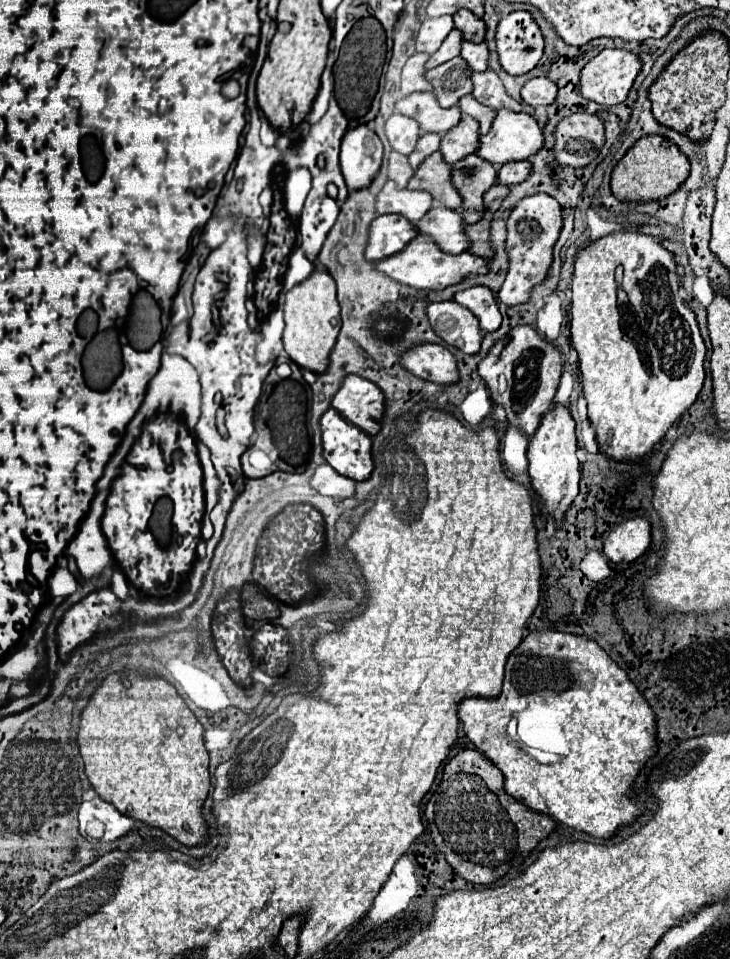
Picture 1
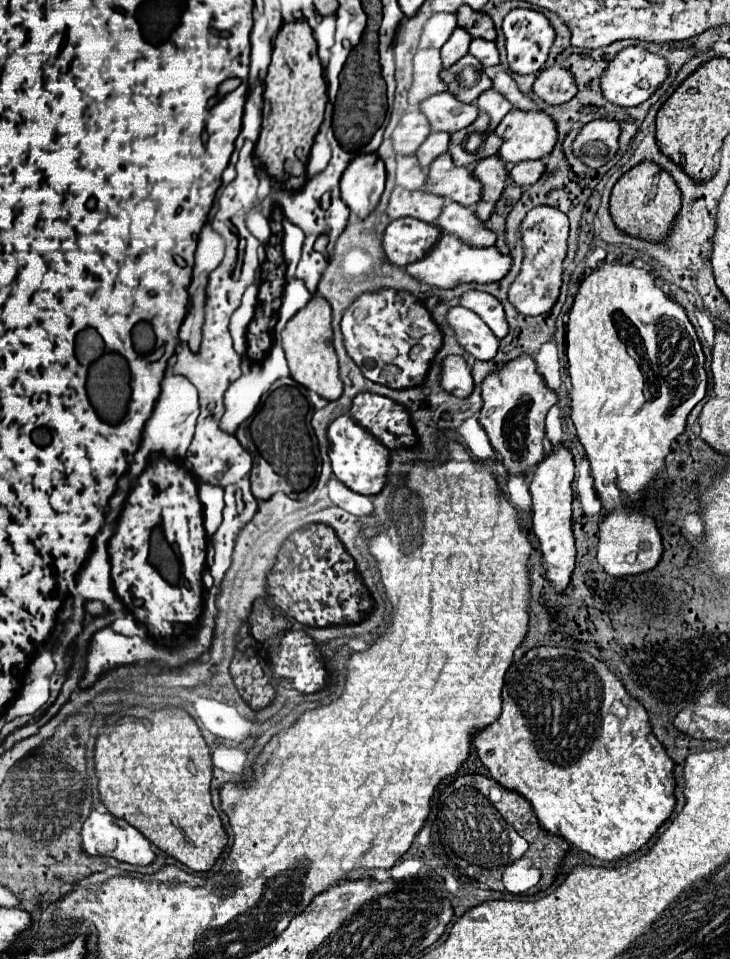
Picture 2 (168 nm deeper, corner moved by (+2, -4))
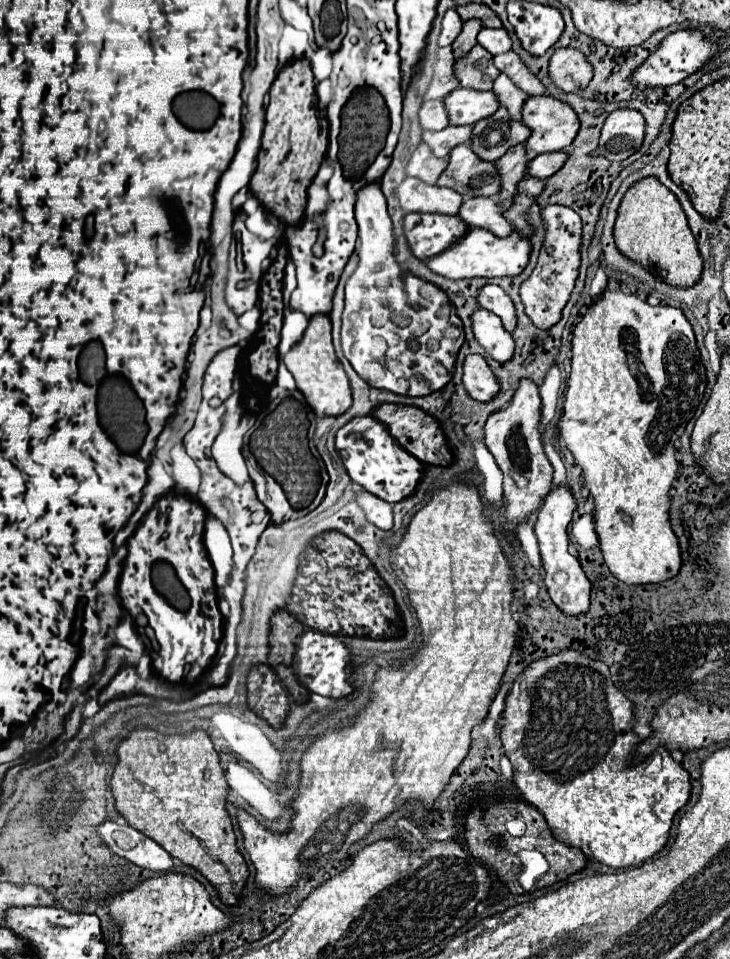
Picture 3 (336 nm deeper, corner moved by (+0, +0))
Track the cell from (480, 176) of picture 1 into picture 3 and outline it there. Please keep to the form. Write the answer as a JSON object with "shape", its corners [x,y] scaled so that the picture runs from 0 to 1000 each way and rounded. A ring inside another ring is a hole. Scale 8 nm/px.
{"shape":[[[704,151],[685,166],[679,166],[677,172],[682,174],[682,180],[688,182],[688,199],[682,201],[682,212],[690,220],[699,216],[699,212],[707,203],[707,193],[721,180],[723,162],[718,157],[718,151]]]}

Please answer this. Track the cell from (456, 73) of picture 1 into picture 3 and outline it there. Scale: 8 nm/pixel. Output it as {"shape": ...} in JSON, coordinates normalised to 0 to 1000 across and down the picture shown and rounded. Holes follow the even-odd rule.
{"shape":[[[652,47],[638,59],[622,66],[622,78],[630,84],[630,89],[638,93],[671,95],[685,74],[677,70],[674,57],[658,47]]]}

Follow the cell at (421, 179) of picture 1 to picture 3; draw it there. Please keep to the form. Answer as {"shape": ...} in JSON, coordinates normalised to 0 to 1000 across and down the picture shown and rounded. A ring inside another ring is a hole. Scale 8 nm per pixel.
{"shape":[[[633,149],[616,157],[611,178],[597,193],[616,195],[636,205],[674,205],[685,199],[685,185],[677,170],[655,166],[641,149]]]}

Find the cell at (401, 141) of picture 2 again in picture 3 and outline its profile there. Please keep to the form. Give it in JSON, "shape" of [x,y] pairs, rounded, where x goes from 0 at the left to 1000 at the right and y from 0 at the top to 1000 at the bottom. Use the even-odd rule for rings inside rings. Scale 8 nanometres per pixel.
{"shape":[[[581,105],[573,122],[575,122],[575,132],[581,137],[603,137],[614,130],[614,122],[605,105]]]}

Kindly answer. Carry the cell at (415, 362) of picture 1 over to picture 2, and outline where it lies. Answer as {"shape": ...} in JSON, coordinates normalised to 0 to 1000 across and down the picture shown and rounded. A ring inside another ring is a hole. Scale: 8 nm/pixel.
{"shape":[[[616,370],[605,381],[605,404],[625,414],[644,414],[649,406],[649,395],[636,372]]]}

